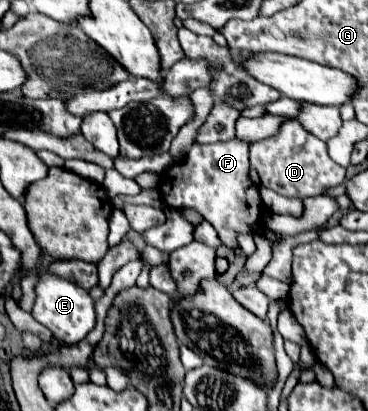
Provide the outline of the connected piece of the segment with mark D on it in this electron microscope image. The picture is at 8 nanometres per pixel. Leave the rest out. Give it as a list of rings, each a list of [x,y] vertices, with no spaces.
[[[286,121],[276,135],[254,141],[250,145],[250,165],[258,173],[264,187],[284,197],[298,199],[314,197],[326,187],[338,187],[346,177],[346,169],[330,159],[326,143],[306,133],[298,121]]]

